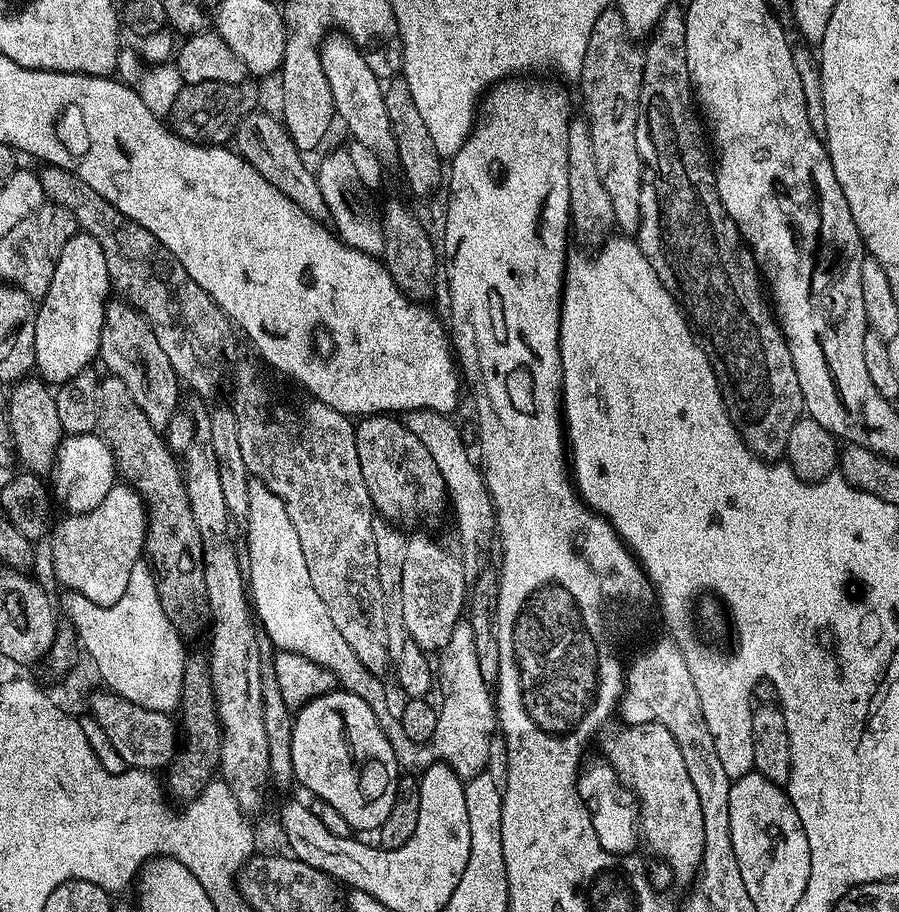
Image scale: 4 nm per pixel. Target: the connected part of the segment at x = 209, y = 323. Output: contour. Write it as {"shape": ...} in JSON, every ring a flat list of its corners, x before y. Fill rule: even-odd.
{"shape":[[201,288,198,308,202,310,200,314,204,314,200,316,202,348,200,354,186,354,183,383,197,388,201,397,225,376,233,383,230,407,249,477,261,480,282,498,286,514,290,514,290,522,294,522,294,530,298,530,310,582,314,590,318,590,318,598,329,608,338,634,346,638,346,646,358,654,358,662,362,662,368,672,377,678,383,677,392,660,386,638,389,601,378,574,378,550,374,547,378,513,372,507,370,490,366,490,366,478,362,478,362,465,358,462,356,424,338,410,314,399,309,399,308,405,297,414,300,425,296,432,280,424,280,404,260,373,261,365,243,356,245,345,228,315,214,303,210,294,204,296],[224,364,228,364,228,372,224,372]]}

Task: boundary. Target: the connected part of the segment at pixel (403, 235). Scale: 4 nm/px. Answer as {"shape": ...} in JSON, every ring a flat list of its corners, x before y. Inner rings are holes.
{"shape":[[388,200,384,204,384,216,379,217,381,228,385,236,385,248,382,255,382,263,385,270,390,274,393,282,399,286,409,300,417,302,428,302,432,296,432,291,436,288,436,256,438,260,438,248,432,245,432,240,428,237,426,229,420,225,420,220,403,204,400,200]]}

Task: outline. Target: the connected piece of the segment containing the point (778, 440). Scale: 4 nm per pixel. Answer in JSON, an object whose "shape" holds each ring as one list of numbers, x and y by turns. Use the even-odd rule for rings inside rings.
{"shape":[[670,4,657,18,652,31,647,33,647,40,648,45,642,48,644,77,640,83,640,102,642,120,648,123,648,136,652,139,656,168,660,171,661,216,660,224,644,222,639,225,638,243,650,266,654,266,654,274,658,274,661,282,675,296,689,325,694,326,699,339,706,345,708,361,712,364,728,417,744,439,744,445,761,460,776,462,787,453,790,430,794,430,794,422,798,422,804,412,802,388,790,357,788,342,763,292,756,259,716,193,716,174,709,163,709,149,708,152,704,149,706,136,702,134,703,123,694,103,686,66,683,9]]}

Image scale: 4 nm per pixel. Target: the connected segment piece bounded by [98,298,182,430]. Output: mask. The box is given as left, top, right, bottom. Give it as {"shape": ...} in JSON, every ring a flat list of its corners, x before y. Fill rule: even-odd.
{"shape":[[123,298,109,299,104,307,98,360,108,367,111,375,122,378,126,390,130,390,134,402,138,402,139,409,146,414,150,426,157,430,167,429,178,411,176,403,180,400,182,389,177,369,170,366,170,358,166,358,162,346,158,346,158,338,154,338,148,319]]}

